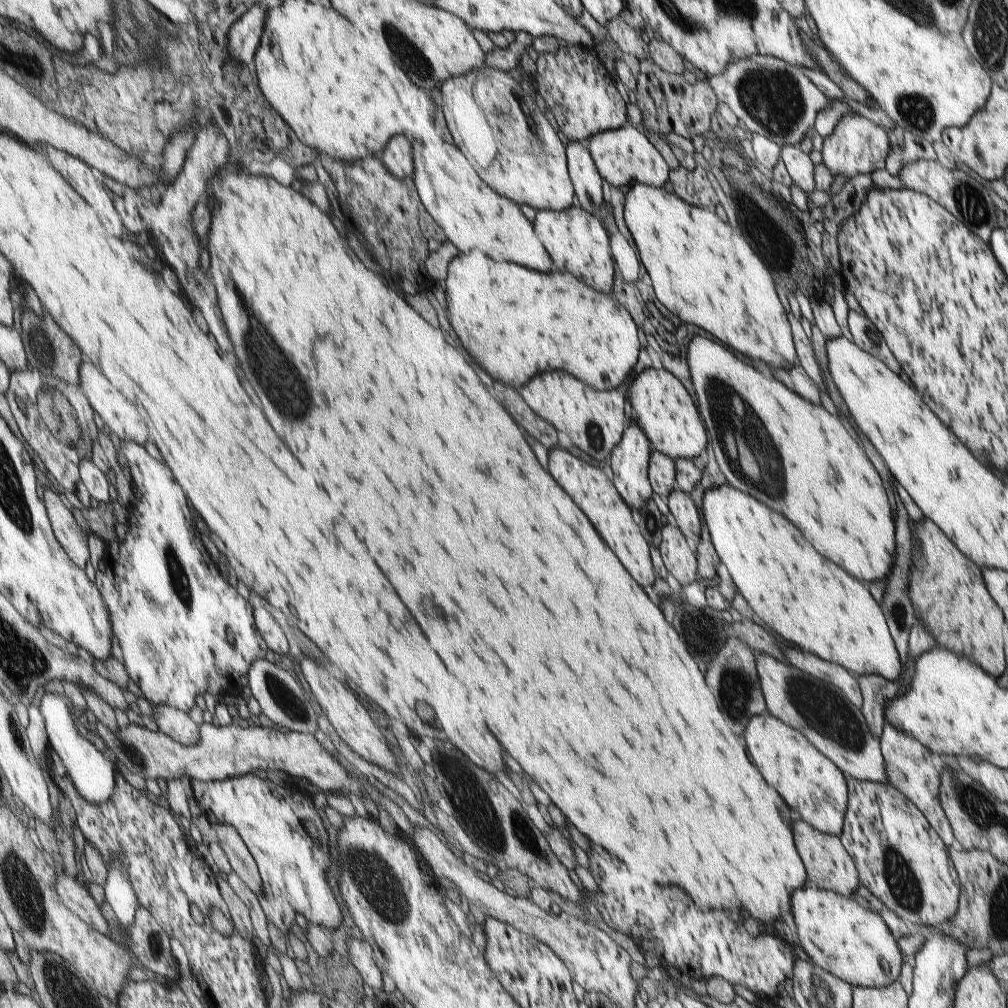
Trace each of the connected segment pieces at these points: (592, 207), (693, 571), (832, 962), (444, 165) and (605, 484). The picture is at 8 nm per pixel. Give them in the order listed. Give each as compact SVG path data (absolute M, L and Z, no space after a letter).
M569 142L567 153L571 177L575 183L576 198L580 199L578 205L594 215L594 212L605 204L602 196L603 178L586 148L586 143Z
M672 524L663 526L662 542L659 546L667 571L678 580L681 586L688 586L697 580L697 558L688 546L682 531Z
M818 887L800 889L800 894L796 894L796 902L791 902L790 908L798 932L799 945L810 957L810 962L853 987L882 988L891 985L899 980L900 966L903 966L897 940L892 936L884 919L878 913L864 908L856 898L856 895L842 897L841 894Z
M432 130L432 138L428 142L410 142L413 148L413 160L415 169L413 178L415 187L418 190L419 197L423 205L431 214L431 217L444 229L444 234L448 235L448 240L460 250L482 250L486 256L492 260L508 260L520 266L528 266L540 272L558 271L552 262L551 255L547 253L544 245L536 236L533 221L536 217L536 211L527 204L517 205L513 200L499 195L491 189L481 178L480 175L472 168L468 159L460 152L459 147L455 144L446 143L442 137Z
M561 445L549 451L549 454L552 478L564 488L564 492L576 502L576 506L588 516L588 520L598 530L598 534L606 540L610 550L618 556L618 560L630 572L630 576L644 588L652 586L656 576L654 576L654 568L652 568L649 544L646 544L636 522L632 520L630 508L623 498L620 498L621 494L616 492L615 484L606 478L602 469L580 460L569 451L565 451Z

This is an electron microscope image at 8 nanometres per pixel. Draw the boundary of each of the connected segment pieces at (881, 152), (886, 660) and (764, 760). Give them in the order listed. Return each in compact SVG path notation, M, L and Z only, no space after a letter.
M852 112L850 115L844 115L834 132L824 139L821 154L824 166L834 178L841 174L850 180L857 175L870 175L874 170L886 169L885 160L889 152L890 142L886 132L862 115Z
M731 484L707 490L703 495L702 516L720 560L727 566L729 575L744 600L764 622L762 626L776 637L816 655L826 662L843 666L855 676L874 675L880 681L898 680L901 660L886 626L884 614L872 594L862 582L854 580L834 562L820 556L810 542L796 530L784 516L772 512L768 506L752 495L736 490Z
M769 712L753 716L744 732L748 752L756 758L756 766L764 770L764 778L780 790L780 796L800 818L816 830L839 837L846 825L846 780L842 771L807 738Z

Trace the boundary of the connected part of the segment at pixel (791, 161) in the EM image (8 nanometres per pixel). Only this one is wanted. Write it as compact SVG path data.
M784 145L781 157L793 180L806 194L815 190L815 166L810 157L797 145Z

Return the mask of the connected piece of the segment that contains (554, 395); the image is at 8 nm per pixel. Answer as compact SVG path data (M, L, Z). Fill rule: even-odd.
M559 370L535 374L519 393L537 415L555 426L559 435L568 434L574 446L578 446L590 458L604 465L611 464L613 451L621 444L628 427L624 416L626 392L622 394L620 388L599 391L575 376Z

